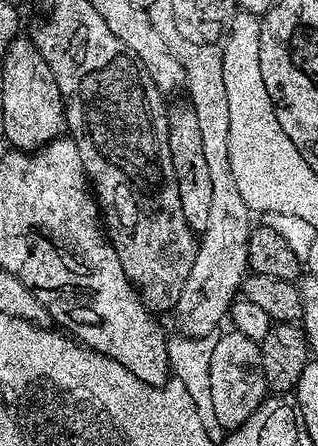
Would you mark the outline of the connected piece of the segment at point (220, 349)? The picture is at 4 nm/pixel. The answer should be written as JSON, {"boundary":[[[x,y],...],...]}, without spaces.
{"boundary":[[[227,331],[226,340],[218,340],[212,350],[210,363],[210,393],[212,406],[216,410],[216,418],[220,426],[227,430],[239,428],[266,399],[268,391],[265,384],[264,372],[261,370],[259,358],[261,350],[259,341],[248,340],[240,333]]]}

